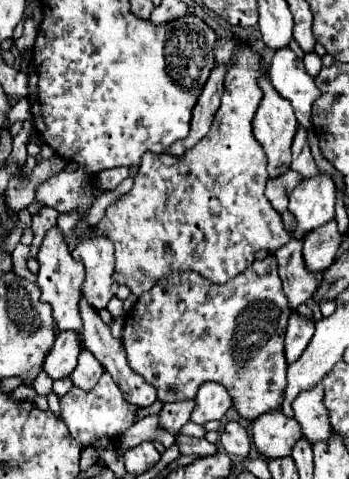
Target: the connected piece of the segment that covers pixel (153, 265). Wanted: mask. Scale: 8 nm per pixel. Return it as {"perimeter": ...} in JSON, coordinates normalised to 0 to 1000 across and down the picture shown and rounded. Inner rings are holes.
{"perimeter":[[[630,79],[616,92],[616,136],[645,132],[656,136],[656,144],[645,157],[633,223],[610,244],[605,273],[519,328],[501,328],[490,319],[415,319],[381,395],[347,407],[318,432],[307,432],[301,453],[272,470],[284,486],[301,486],[330,507],[324,587],[335,595],[364,595],[393,620],[433,608],[433,599],[461,582],[524,566],[559,566],[587,582],[639,595],[696,570],[725,549],[725,532],[742,520],[782,528],[834,495],[811,474],[805,449],[759,411],[765,324],[754,319],[754,307],[736,299],[719,273],[725,240],[748,215],[736,161],[759,157],[765,146],[754,140],[745,113],[716,94],[685,100],[676,90],[673,79]]]}

